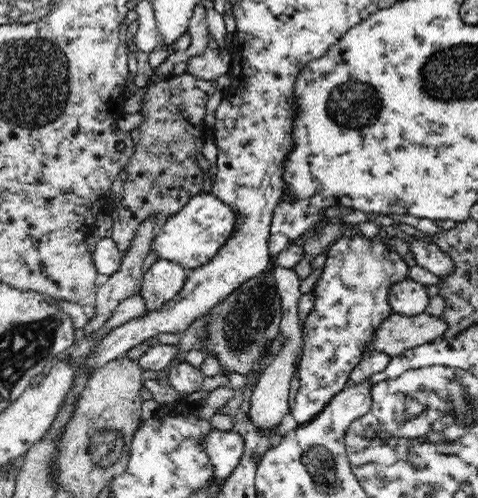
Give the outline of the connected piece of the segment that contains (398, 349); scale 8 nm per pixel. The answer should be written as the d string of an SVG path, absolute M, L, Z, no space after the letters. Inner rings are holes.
M393 312L374 332L374 338L366 344L365 351L384 352L392 358L421 344L434 342L444 332L446 321L439 316L428 313L404 316Z

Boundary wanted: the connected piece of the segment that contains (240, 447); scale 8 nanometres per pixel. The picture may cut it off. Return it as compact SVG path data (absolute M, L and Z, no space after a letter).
M213 429L200 443L214 465L215 478L226 479L244 454L244 442L236 431Z

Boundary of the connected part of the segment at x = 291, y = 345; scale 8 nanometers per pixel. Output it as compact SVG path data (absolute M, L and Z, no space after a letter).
M276 266L274 269L274 278L277 282L277 289L281 296L282 316L279 322L279 334L284 337L282 350L272 358L260 372L255 380L250 393L250 410L248 417L259 432L274 432L286 414L291 413L290 402L288 401L288 392L290 392L290 382L297 370L297 363L303 352L303 329L300 327L300 318L298 317L298 300L302 296L300 292L301 278L294 272L293 268L286 269Z

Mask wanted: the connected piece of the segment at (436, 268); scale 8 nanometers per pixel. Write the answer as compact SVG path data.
M420 238L406 241L411 246L411 252L416 260L416 264L426 268L436 276L448 276L454 272L454 261L448 253L444 252L434 243L426 243Z

